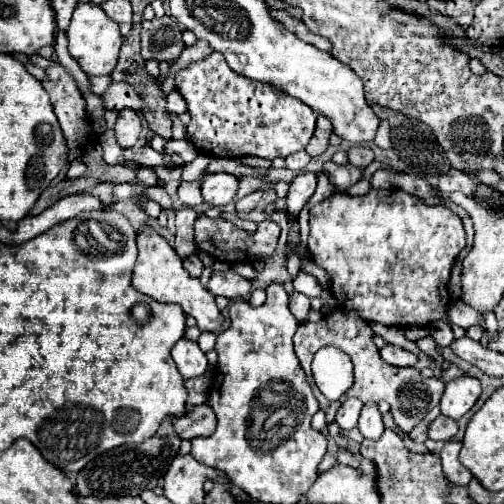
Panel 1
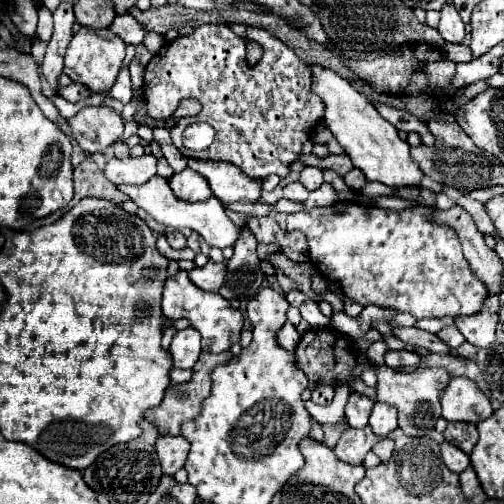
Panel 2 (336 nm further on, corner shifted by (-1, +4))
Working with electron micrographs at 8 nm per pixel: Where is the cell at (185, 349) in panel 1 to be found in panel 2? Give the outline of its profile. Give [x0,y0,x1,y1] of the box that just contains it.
[169,327,201,369]

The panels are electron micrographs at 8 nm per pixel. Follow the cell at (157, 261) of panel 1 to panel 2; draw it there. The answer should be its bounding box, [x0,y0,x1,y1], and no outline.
[163,271,243,353]

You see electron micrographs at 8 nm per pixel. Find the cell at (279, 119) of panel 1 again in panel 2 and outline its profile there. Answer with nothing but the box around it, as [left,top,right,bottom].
[143,25,325,181]

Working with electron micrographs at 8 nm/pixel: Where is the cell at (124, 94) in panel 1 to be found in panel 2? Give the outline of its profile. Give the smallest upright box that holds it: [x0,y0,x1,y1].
[59,83,91,101]

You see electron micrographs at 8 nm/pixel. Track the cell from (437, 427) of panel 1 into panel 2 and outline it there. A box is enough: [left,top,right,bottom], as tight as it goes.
[445,423,477,455]

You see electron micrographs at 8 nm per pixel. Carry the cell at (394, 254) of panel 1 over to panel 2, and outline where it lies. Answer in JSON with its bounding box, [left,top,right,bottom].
[287,201,487,319]

